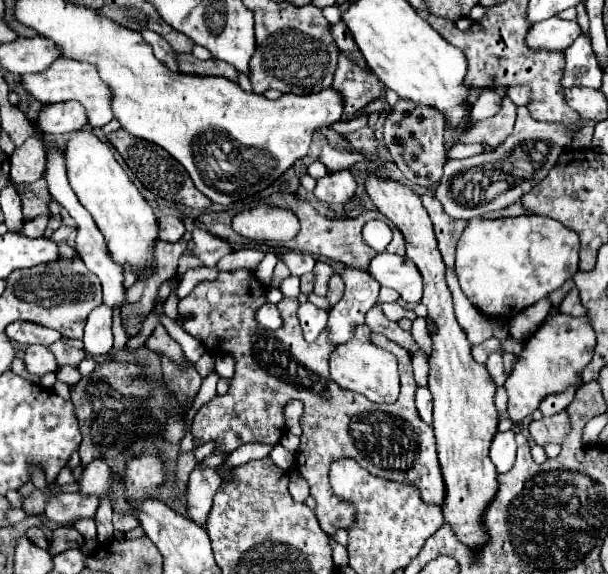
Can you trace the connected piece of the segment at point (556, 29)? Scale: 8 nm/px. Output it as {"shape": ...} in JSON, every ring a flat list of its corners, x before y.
{"shape":[[549,17,529,27,527,47,529,49,547,49,547,51,565,51,581,33,577,21,563,21,559,17]]}

